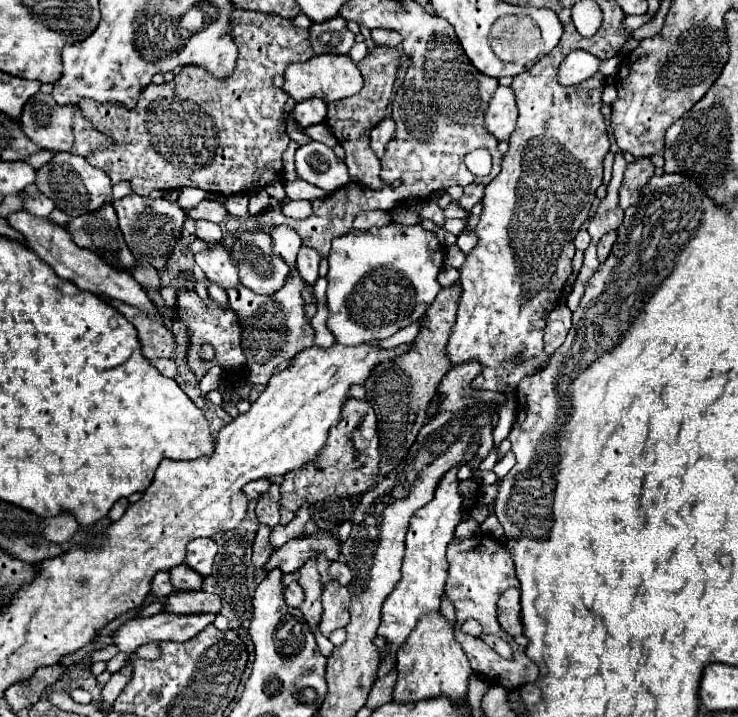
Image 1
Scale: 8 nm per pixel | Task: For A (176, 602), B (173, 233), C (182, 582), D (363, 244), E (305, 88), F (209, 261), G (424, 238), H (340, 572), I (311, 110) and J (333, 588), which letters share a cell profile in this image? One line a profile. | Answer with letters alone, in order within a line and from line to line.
A
B
C
D G
E
F
H
I
J

